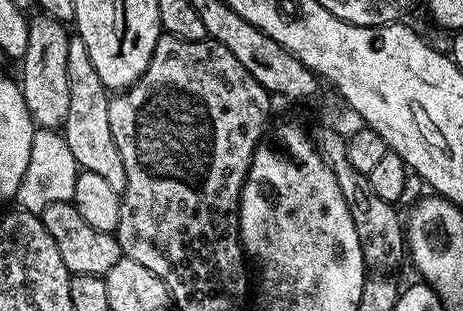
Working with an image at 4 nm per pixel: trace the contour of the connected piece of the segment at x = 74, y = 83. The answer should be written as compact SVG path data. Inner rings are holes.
M76 35L69 38L67 53L67 73L69 106L64 124L64 136L79 170L100 175L113 189L119 191L126 187L124 165L120 163L120 153L116 151L116 143L112 139L112 127L108 127L108 107L111 94L100 83L100 75L96 75L96 67L92 67L92 59L88 59L88 47L84 47L84 39Z

